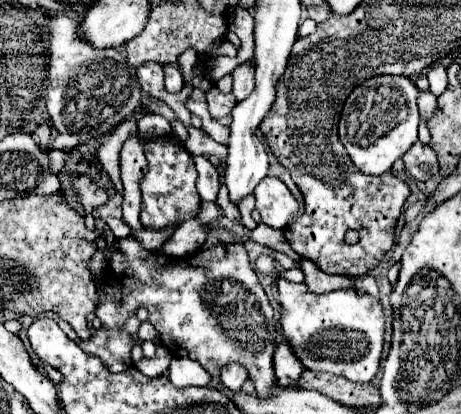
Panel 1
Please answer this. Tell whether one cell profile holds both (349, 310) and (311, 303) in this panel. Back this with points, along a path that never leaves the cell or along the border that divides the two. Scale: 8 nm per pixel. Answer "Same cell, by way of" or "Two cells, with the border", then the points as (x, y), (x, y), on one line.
Same cell, by way of (323, 306)

